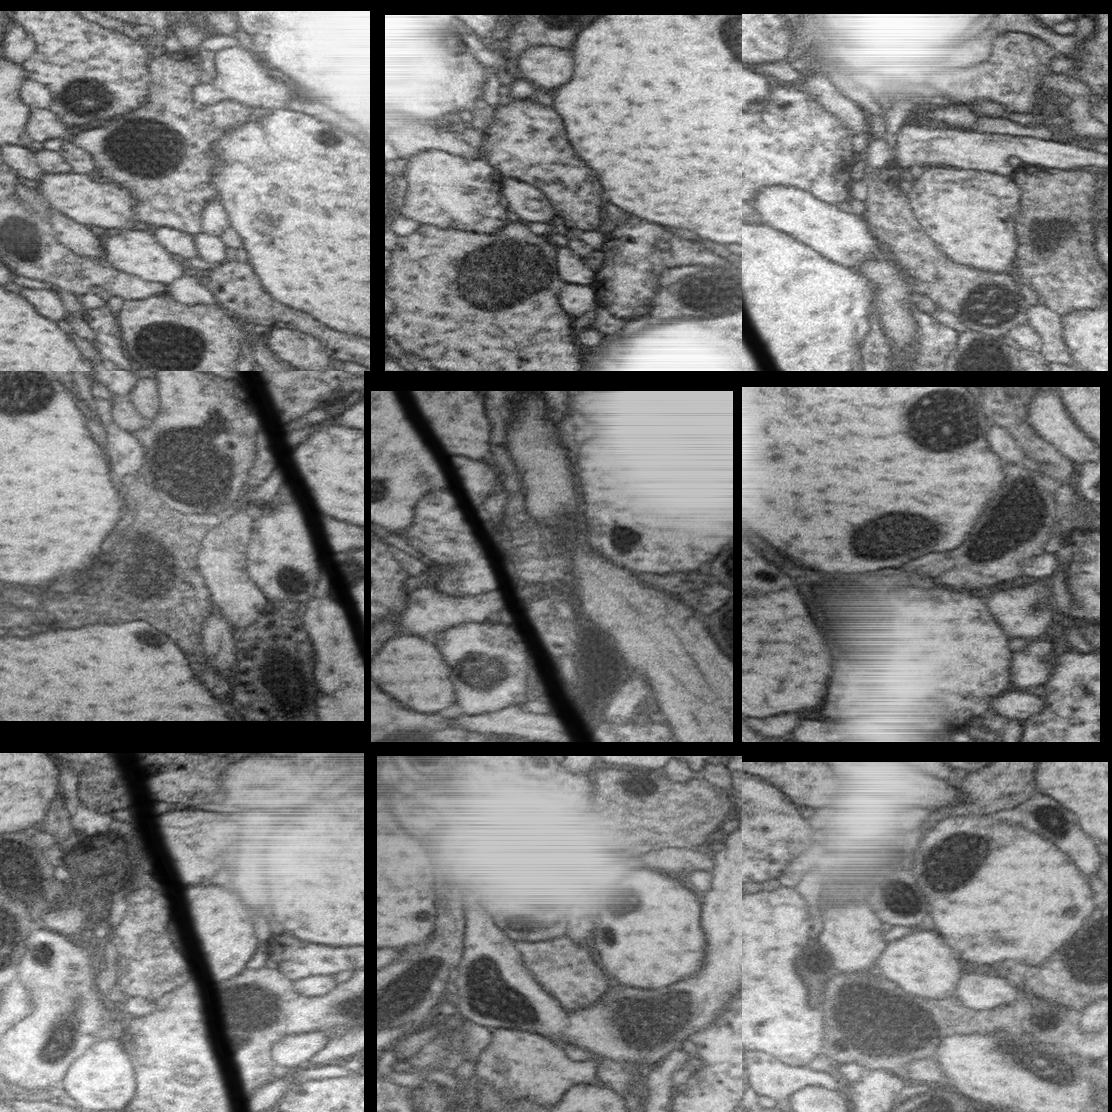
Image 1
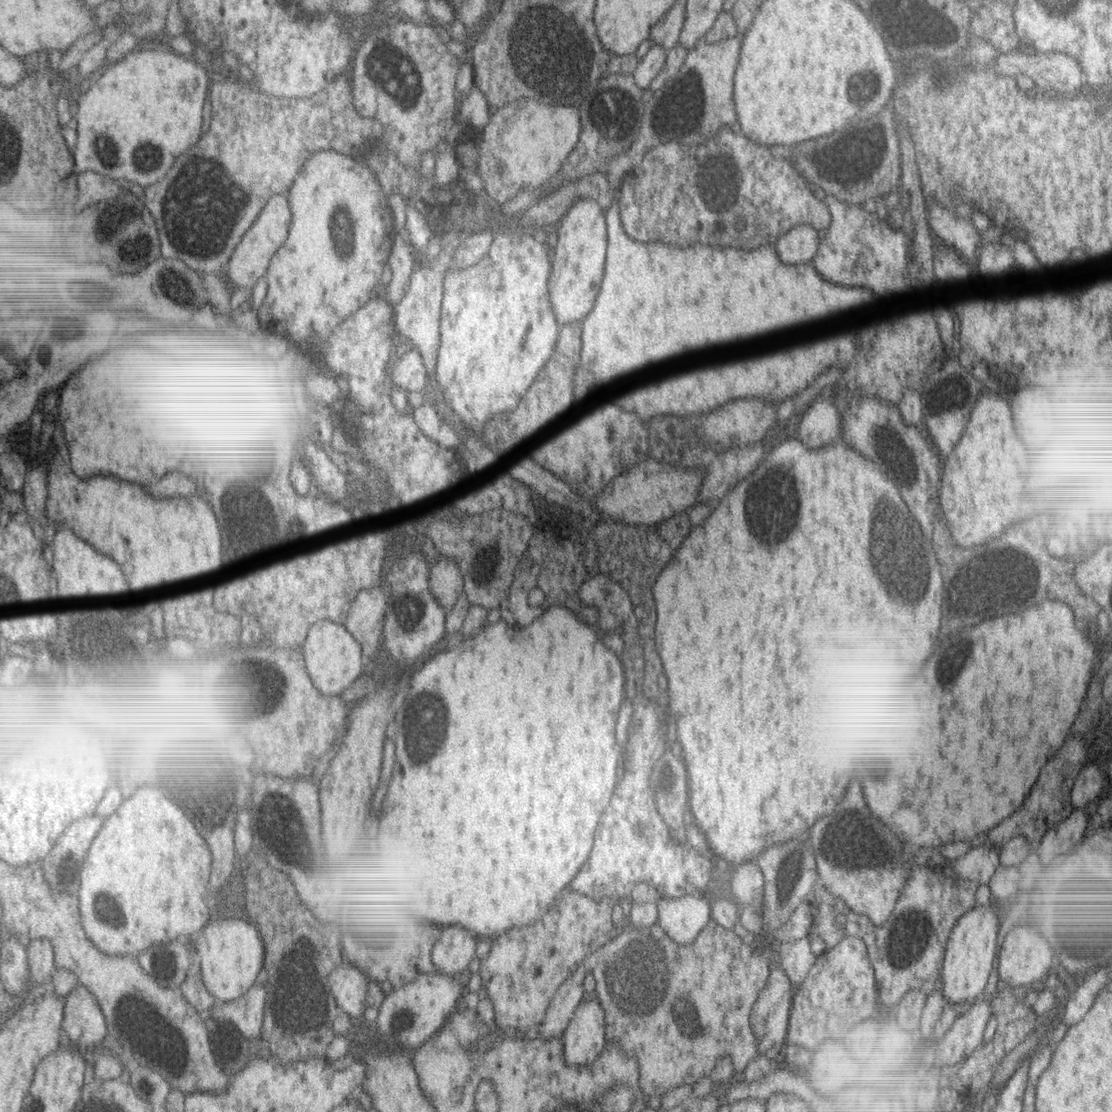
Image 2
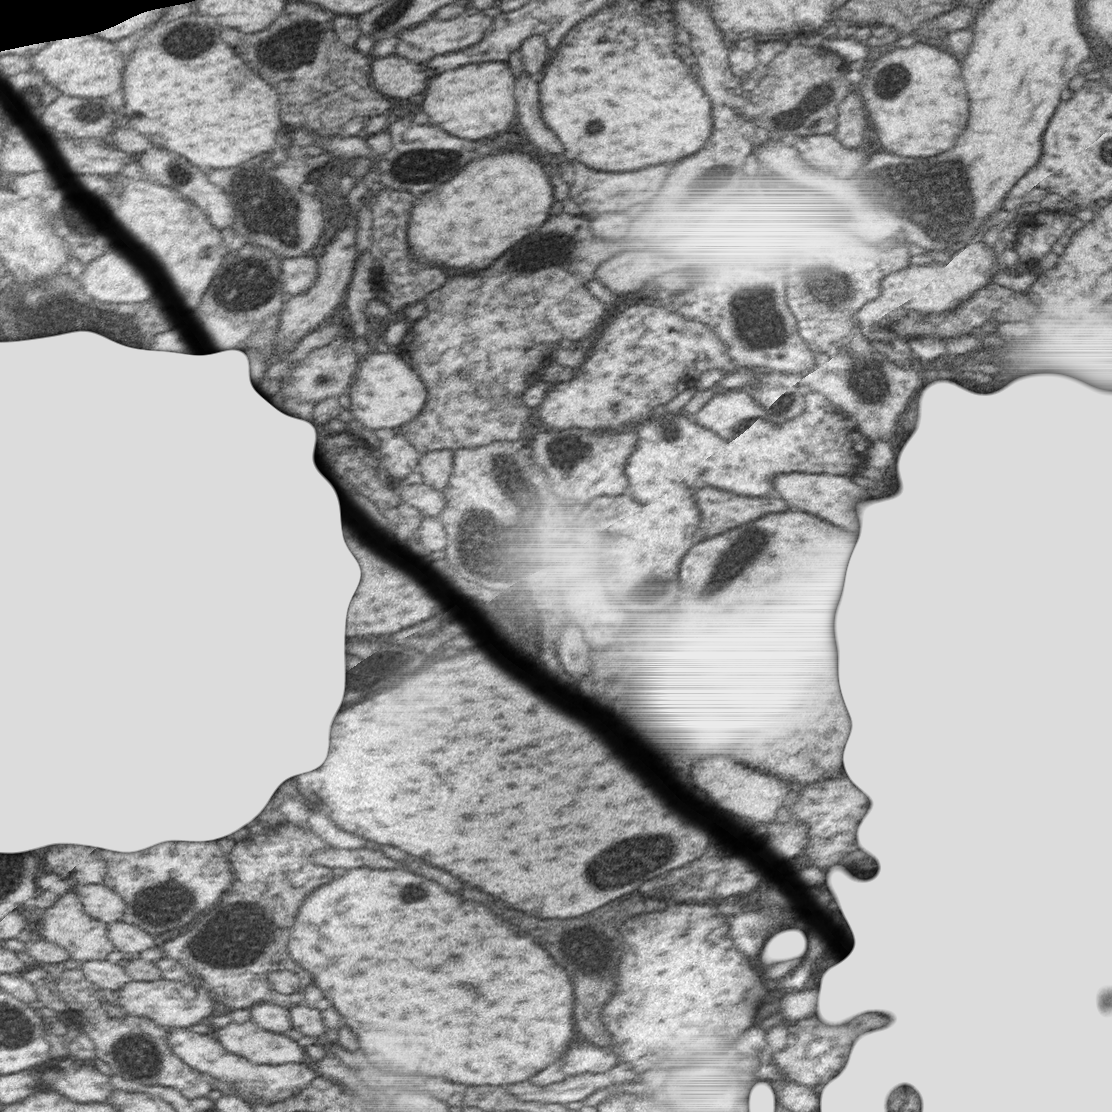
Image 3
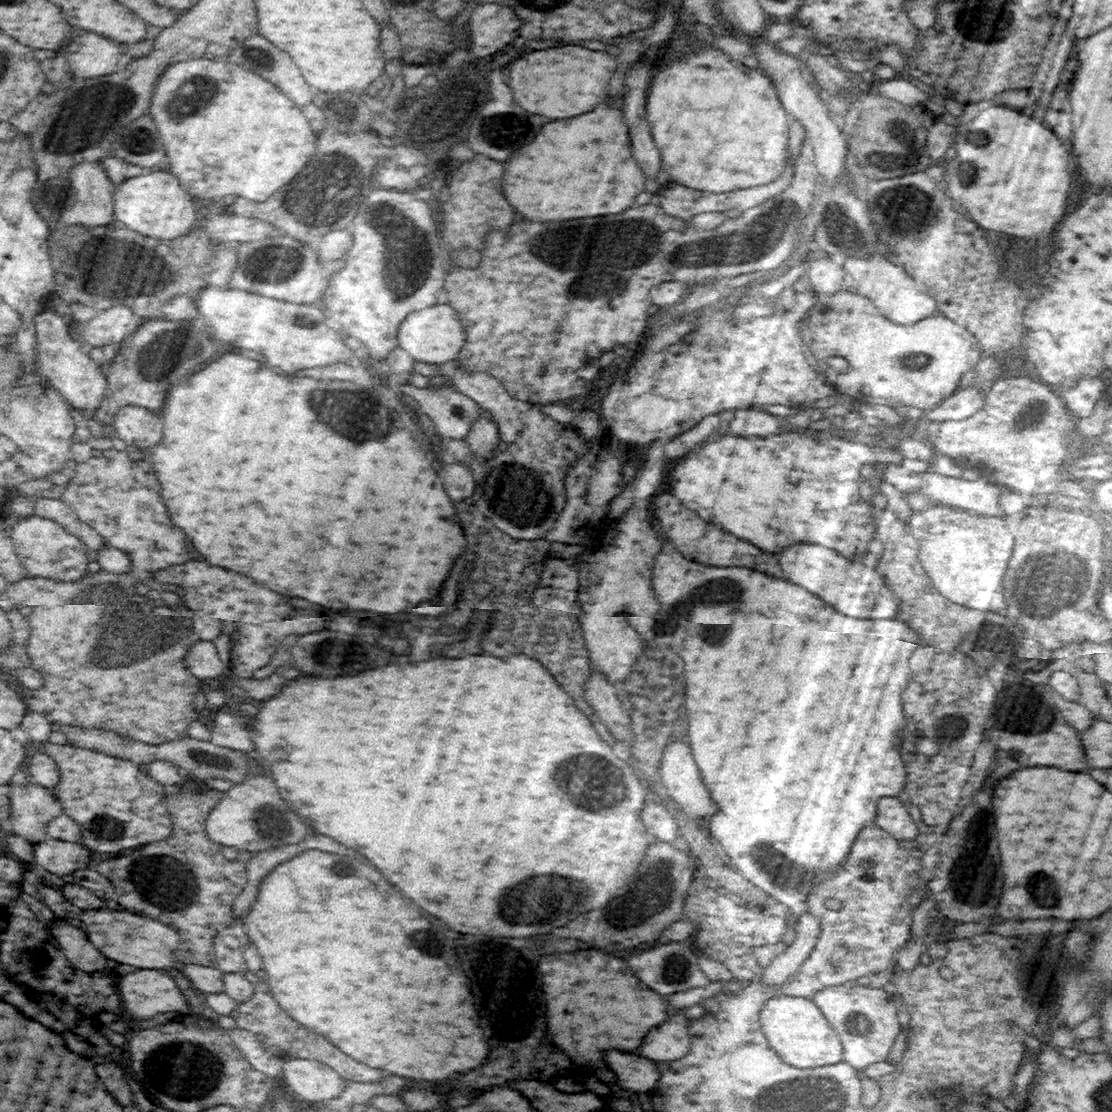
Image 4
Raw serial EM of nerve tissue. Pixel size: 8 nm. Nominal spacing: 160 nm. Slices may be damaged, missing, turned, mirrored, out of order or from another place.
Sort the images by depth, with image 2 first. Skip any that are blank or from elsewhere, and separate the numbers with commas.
2, 4, 1, 3

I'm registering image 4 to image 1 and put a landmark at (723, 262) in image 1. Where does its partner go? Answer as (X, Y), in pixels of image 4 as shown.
(348, 623)

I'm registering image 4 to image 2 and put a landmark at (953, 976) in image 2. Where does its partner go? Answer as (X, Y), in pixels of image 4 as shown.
(126, 925)

